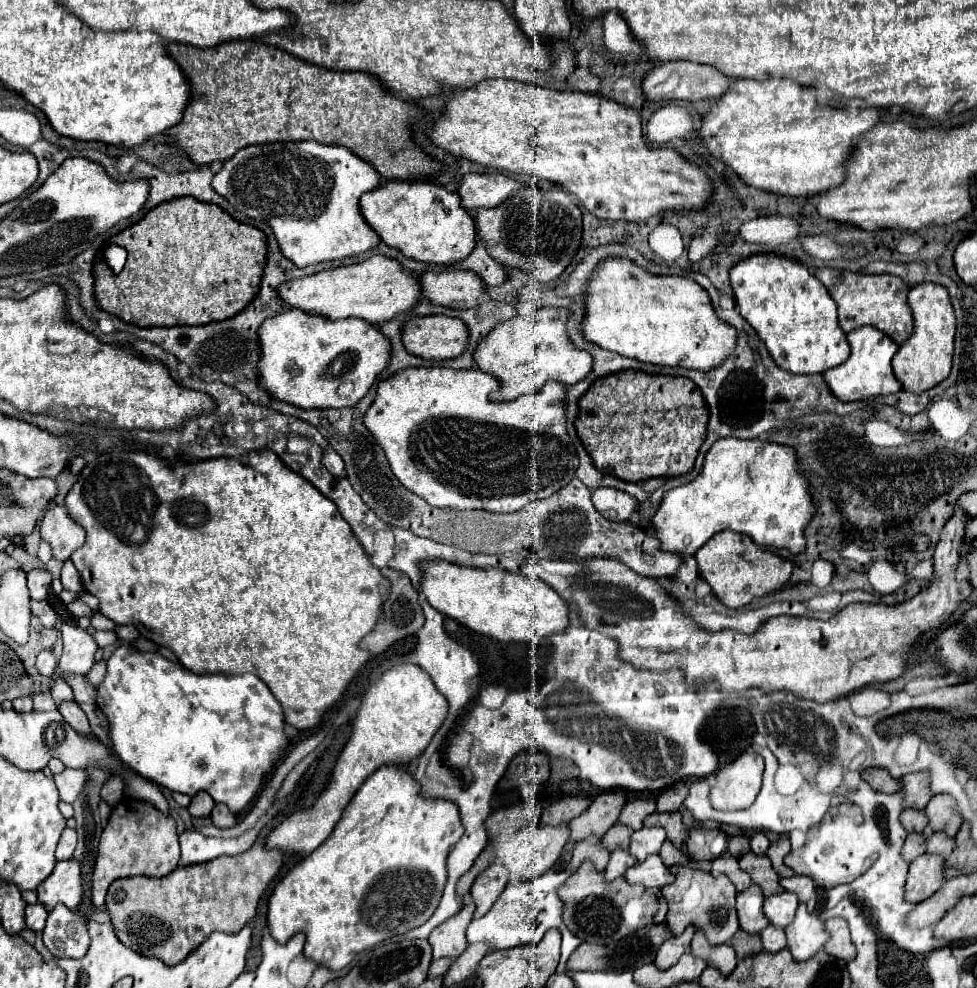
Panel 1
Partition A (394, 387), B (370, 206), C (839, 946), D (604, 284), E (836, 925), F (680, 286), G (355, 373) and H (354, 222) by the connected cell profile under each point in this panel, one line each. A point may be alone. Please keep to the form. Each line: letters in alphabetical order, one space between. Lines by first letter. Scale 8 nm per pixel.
A
B
C E
D F
G
H

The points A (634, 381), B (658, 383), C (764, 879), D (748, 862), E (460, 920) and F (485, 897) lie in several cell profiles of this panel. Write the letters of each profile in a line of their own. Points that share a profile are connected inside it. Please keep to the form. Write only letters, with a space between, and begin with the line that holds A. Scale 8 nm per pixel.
A B
C D
E
F

